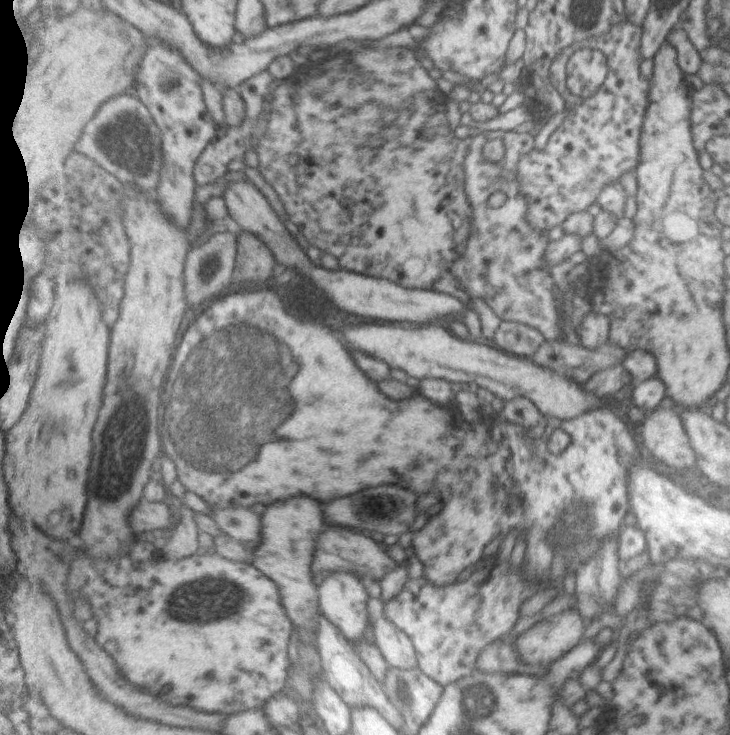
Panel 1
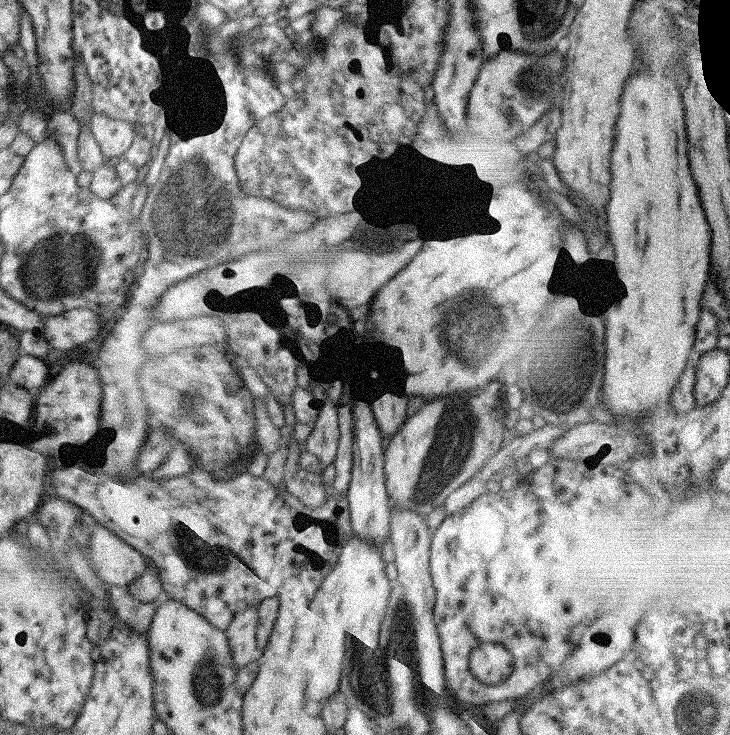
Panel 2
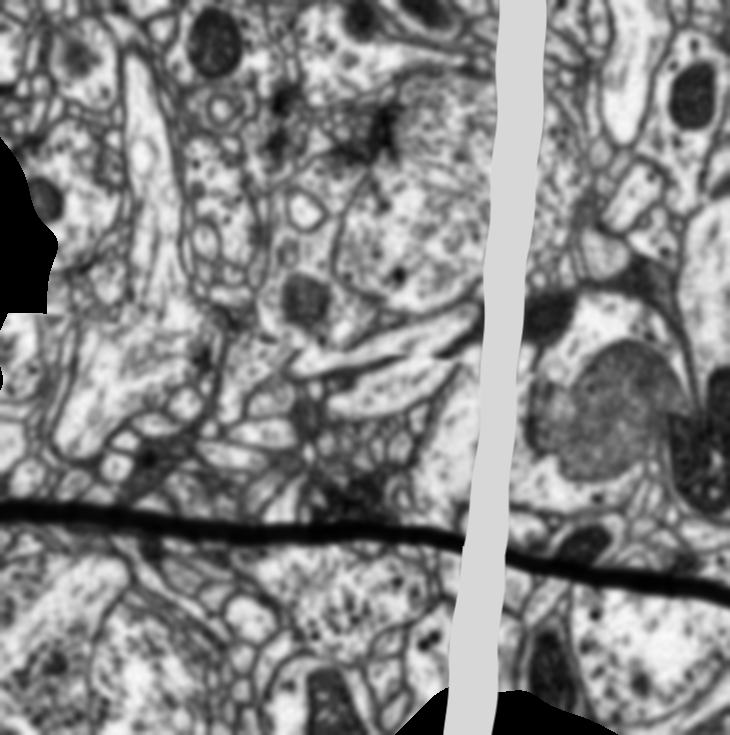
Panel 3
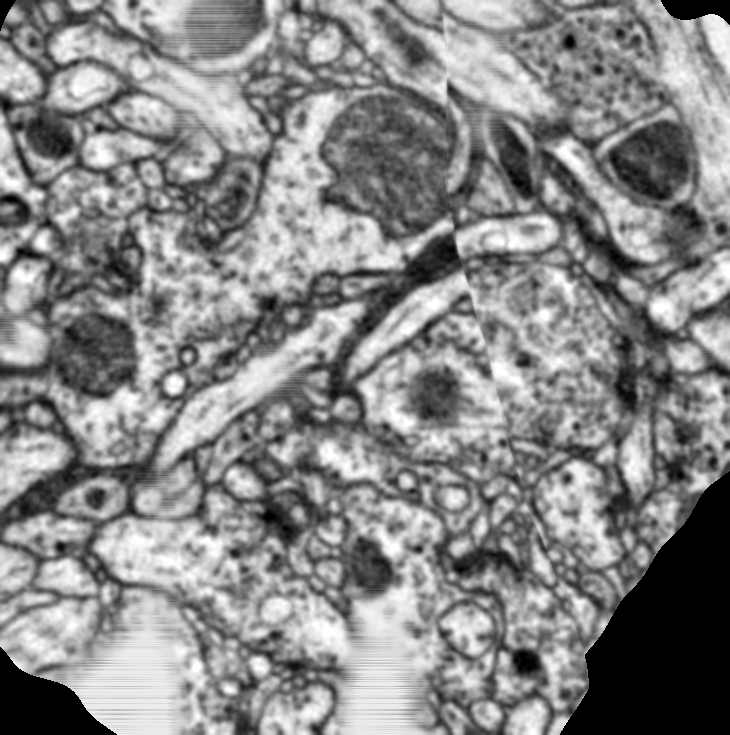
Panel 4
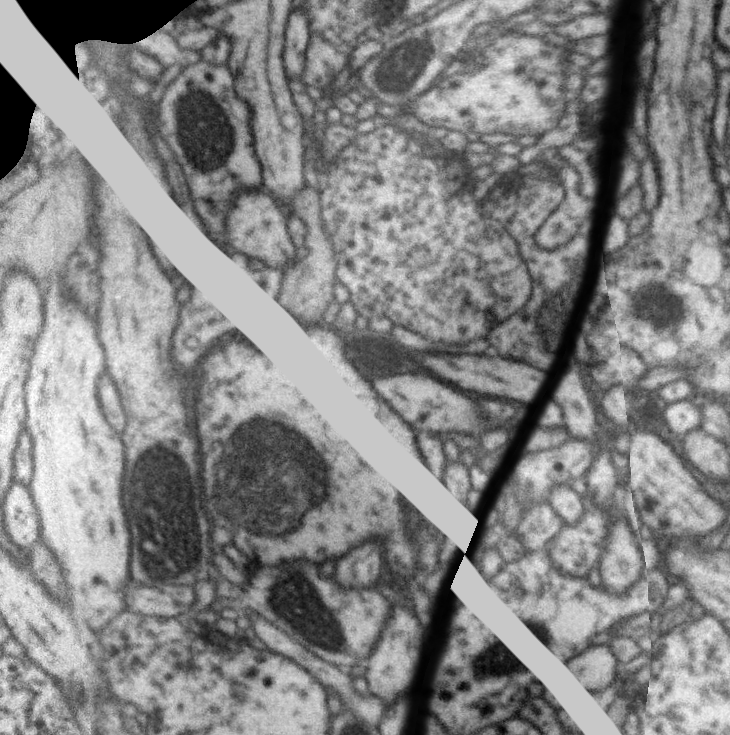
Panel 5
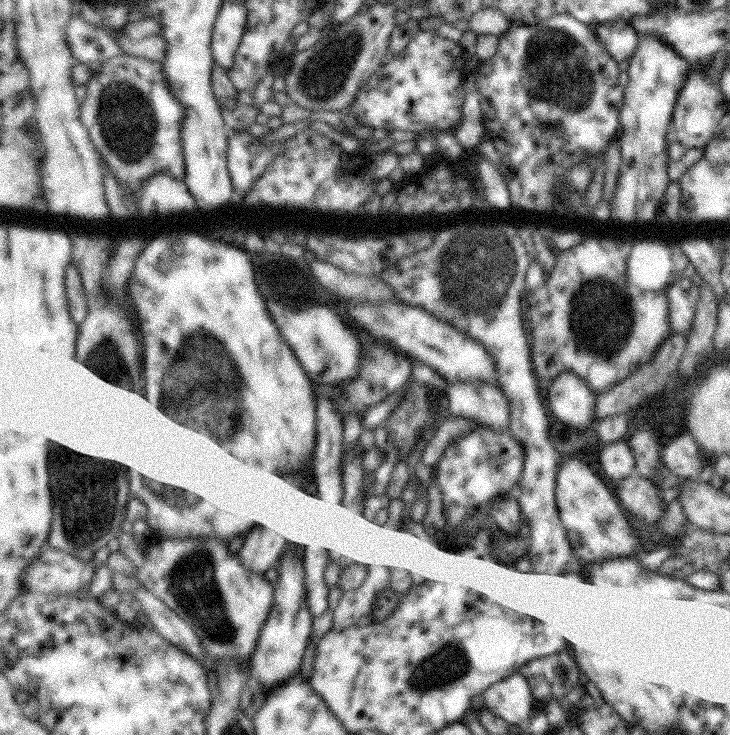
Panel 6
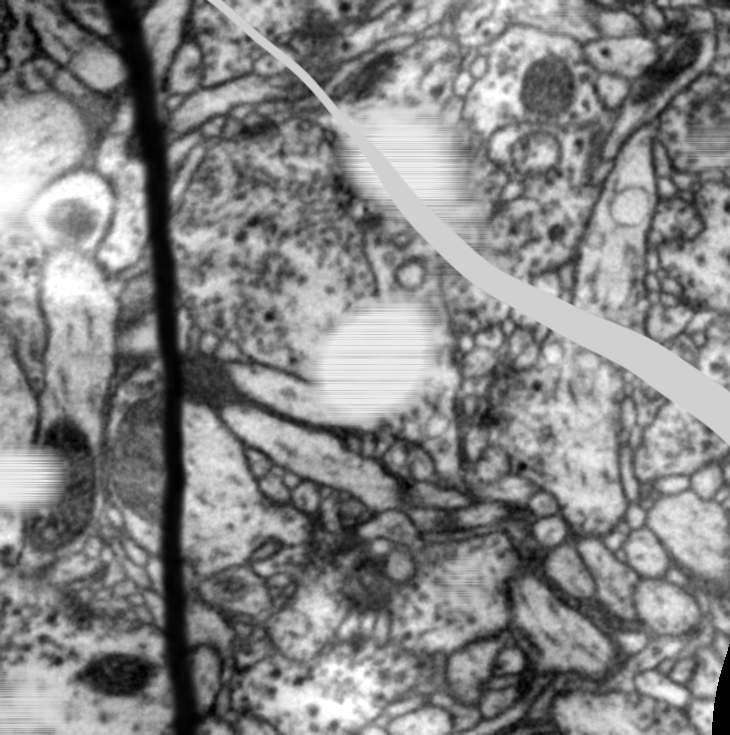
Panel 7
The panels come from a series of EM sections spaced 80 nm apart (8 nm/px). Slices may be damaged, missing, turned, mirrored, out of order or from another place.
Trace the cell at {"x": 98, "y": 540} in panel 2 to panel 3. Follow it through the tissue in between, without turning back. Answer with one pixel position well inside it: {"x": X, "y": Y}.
{"x": 248, "y": 619}

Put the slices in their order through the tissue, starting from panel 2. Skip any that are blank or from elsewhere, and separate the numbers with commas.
2, 6, 5, 3, 7, 1, 4

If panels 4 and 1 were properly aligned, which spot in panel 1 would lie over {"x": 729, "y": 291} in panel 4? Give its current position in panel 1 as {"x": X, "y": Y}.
{"x": 176, "y": 15}

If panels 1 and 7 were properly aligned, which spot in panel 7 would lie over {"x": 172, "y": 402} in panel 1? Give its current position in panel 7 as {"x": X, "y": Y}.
{"x": 115, "y": 462}

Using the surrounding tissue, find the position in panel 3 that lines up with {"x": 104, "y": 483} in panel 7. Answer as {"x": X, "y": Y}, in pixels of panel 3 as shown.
{"x": 663, "y": 436}

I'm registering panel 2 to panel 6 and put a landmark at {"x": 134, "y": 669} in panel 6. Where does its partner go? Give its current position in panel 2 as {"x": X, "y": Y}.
{"x": 501, "y": 540}

